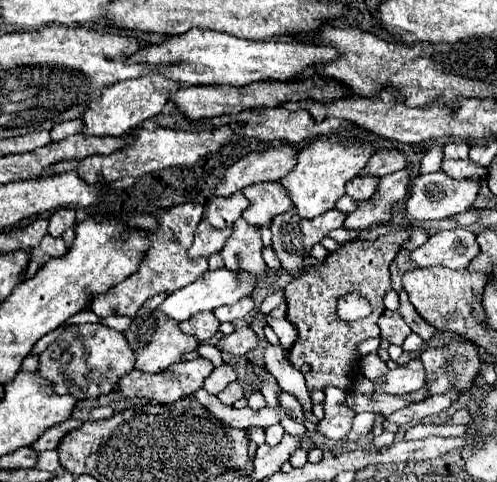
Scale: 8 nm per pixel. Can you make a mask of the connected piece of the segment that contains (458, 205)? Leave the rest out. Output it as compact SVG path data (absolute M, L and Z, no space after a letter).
M443 171L419 175L413 181L411 195L407 199L407 217L417 221L429 221L429 219L445 219L463 213L473 205L479 193L479 183L481 179L451 179Z

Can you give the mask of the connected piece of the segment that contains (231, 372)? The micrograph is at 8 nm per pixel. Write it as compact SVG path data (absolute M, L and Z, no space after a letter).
M223 363L221 367L213 369L213 373L207 377L207 381L205 381L203 387L205 387L209 393L217 395L219 391L223 391L223 389L225 389L231 381L235 381L235 379L237 379L237 371L235 371L235 367Z

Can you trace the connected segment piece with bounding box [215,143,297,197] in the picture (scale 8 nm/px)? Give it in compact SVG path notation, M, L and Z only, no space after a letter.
M281 145L279 149L271 147L267 151L255 151L233 163L225 179L217 185L215 195L229 197L235 191L241 191L249 185L263 183L263 181L279 181L283 179L297 161L297 151L293 151L291 145Z

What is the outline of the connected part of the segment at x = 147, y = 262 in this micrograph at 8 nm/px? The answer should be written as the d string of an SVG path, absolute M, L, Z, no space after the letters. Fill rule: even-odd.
M183 203L183 205L175 205L175 207L167 209L159 217L159 229L155 233L149 233L153 247L143 257L137 273L127 277L121 285L113 287L111 291L95 297L95 301L91 303L91 311L97 317L111 317L111 315L135 317L137 309L153 295L173 293L173 291L189 285L191 281L195 281L203 271L207 271L205 257L203 259L187 257L187 249L191 247L191 241L193 241L193 235L195 235L195 229L197 229L201 217L203 217L203 205L199 205L199 203Z

